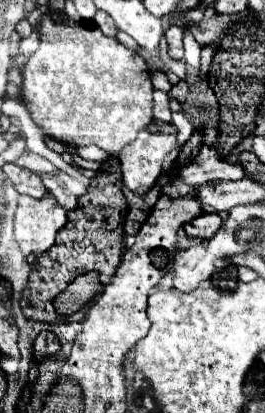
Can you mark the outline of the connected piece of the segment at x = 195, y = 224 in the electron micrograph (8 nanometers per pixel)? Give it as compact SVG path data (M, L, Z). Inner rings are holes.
M203 213L197 219L191 219L189 223L185 223L183 229L189 237L211 239L221 229L221 223L223 223L223 219L217 213Z

